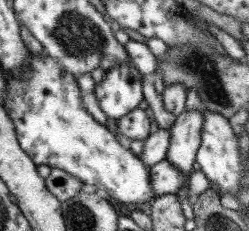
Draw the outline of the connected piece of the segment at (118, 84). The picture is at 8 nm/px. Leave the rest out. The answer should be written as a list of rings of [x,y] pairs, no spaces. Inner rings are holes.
[[[120,63],[104,73],[102,82],[92,93],[105,116],[118,119],[137,108],[143,100],[140,83],[131,68]]]

